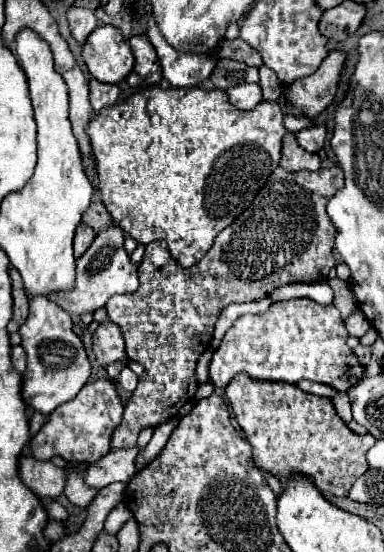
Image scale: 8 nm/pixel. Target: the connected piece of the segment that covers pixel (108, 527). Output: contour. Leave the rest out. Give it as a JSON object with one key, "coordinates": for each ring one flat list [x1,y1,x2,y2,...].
{"coordinates":[[118,504,106,518,106,524,104,524,104,530,106,534,118,534,118,530,124,526,124,522,128,522,132,518,130,510,124,506,124,504]]}

